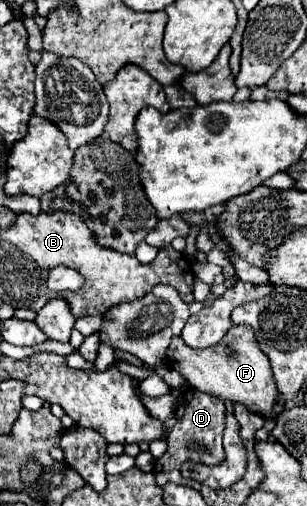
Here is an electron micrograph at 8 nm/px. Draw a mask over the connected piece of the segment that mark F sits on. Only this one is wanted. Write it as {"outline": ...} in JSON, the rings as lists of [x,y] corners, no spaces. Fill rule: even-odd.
{"outline":[[[234,325],[224,335],[224,339],[208,349],[192,349],[182,337],[172,339],[168,347],[168,365],[174,367],[194,389],[234,403],[246,405],[250,411],[260,413],[266,419],[274,417],[274,407],[278,401],[278,391],[270,371],[268,357],[260,351],[254,331],[246,325]]]}

